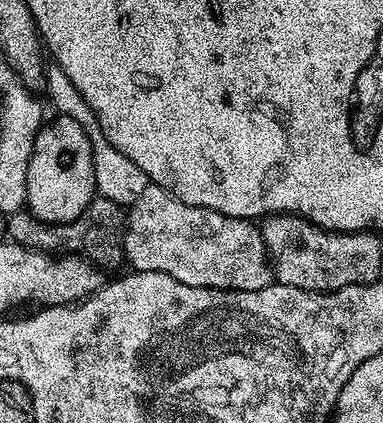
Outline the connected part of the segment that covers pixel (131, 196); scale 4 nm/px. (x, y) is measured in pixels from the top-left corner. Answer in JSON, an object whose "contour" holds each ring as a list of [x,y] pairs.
{"contour":[[[55,63],[50,64],[45,70],[43,93],[49,96],[49,101],[57,108],[58,114],[75,119],[75,123],[79,123],[79,127],[83,127],[93,152],[96,196],[100,200],[111,202],[115,207],[133,205],[135,199],[139,199],[139,195],[143,195],[143,191],[151,183],[148,175],[139,171],[139,167],[135,167],[135,163],[131,163],[131,159],[127,159],[127,155],[123,155],[123,151],[115,151],[115,147],[111,147],[111,143],[107,143],[103,131],[99,127],[99,119],[95,119],[95,111],[91,111],[91,107],[85,102],[83,95],[79,95],[79,91],[75,91],[75,83],[71,83],[71,79],[67,79],[65,72]]]}

